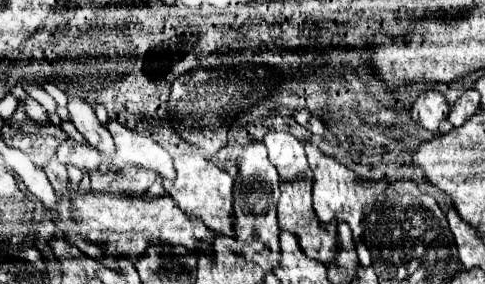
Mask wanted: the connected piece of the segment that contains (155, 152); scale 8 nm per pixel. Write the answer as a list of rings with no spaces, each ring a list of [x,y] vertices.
[[[109,120],[107,126],[115,140],[115,152],[123,164],[145,166],[157,170],[161,178],[175,178],[175,168],[169,152],[165,152],[153,138],[125,128],[117,120]]]

